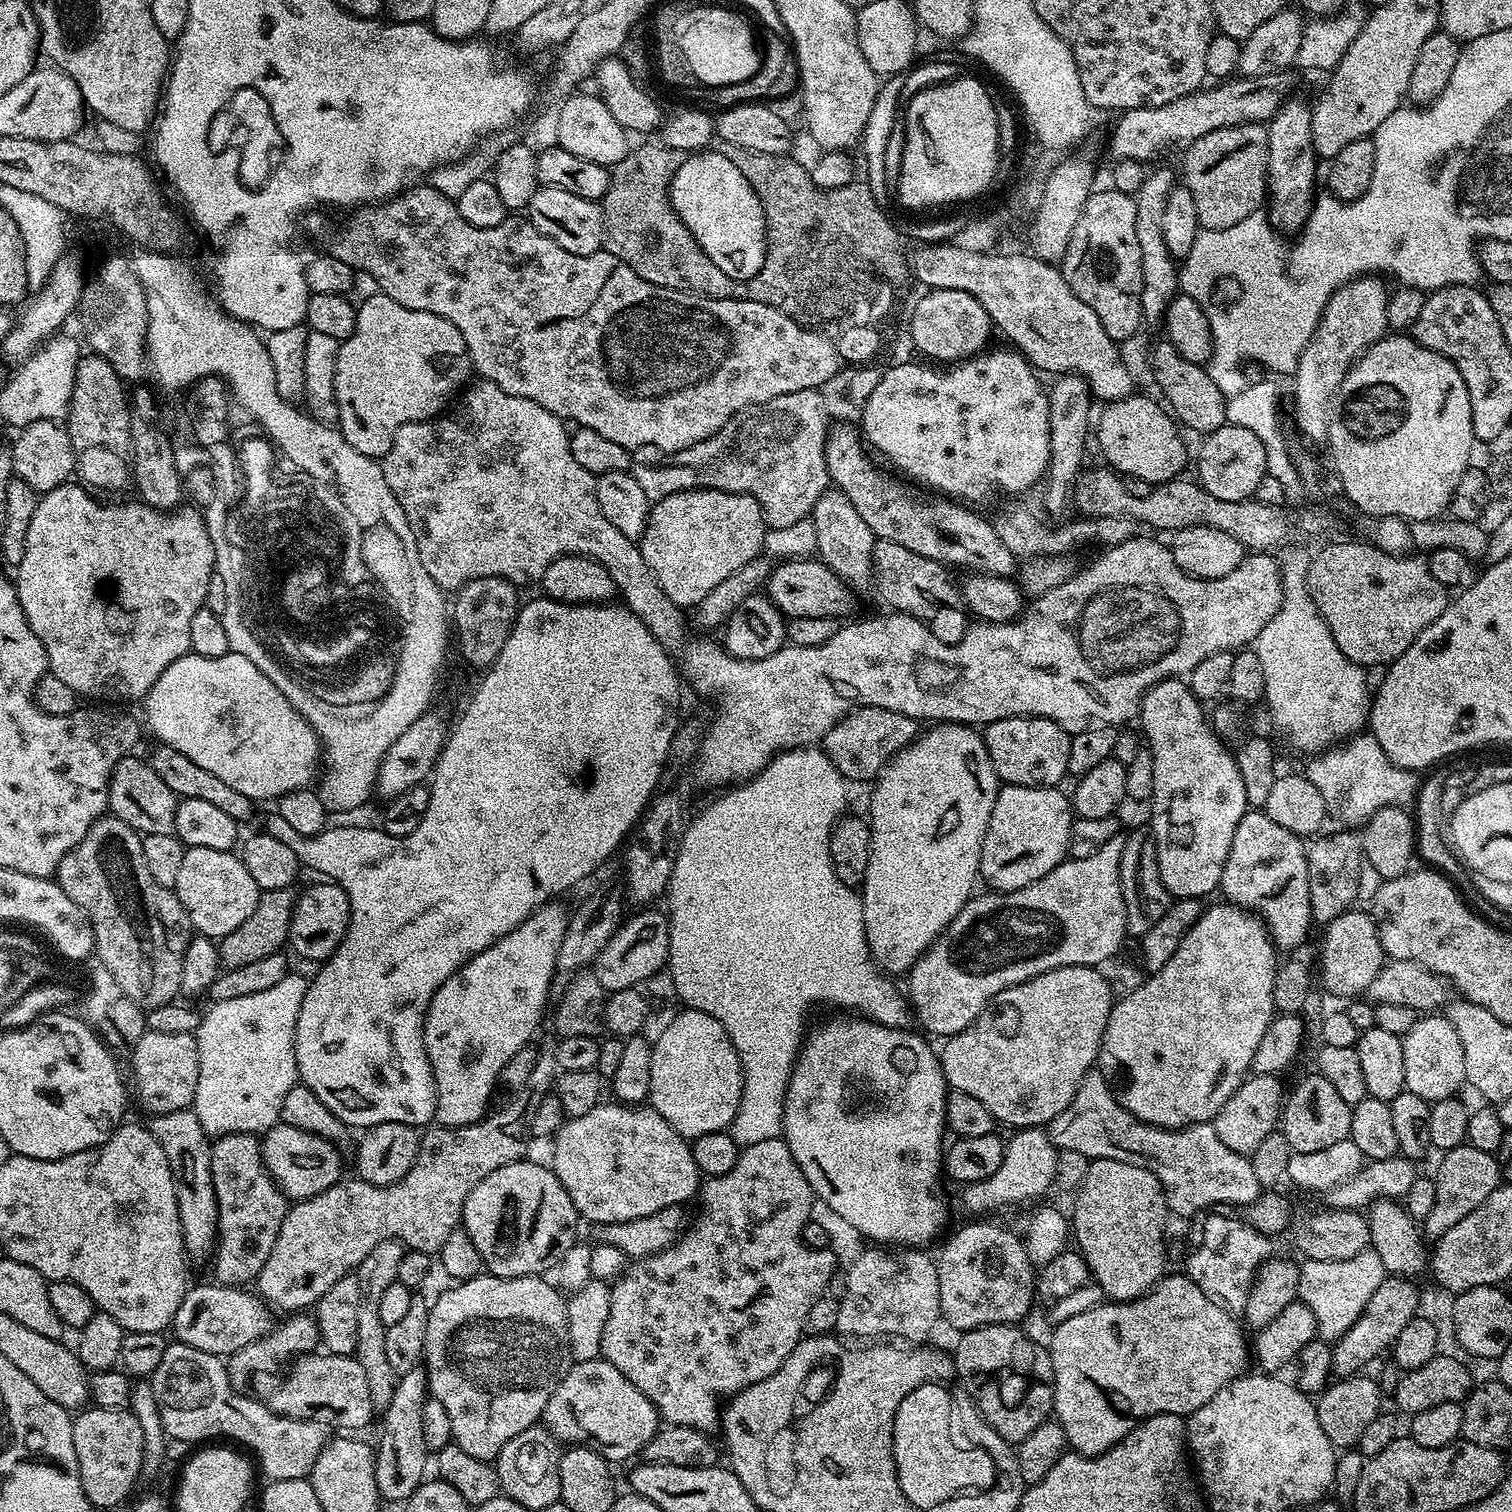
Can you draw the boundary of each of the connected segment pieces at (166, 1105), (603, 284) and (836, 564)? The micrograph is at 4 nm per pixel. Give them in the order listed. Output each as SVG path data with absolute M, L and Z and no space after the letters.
M144 1032L130 1049L132 1080L142 1107L152 1116L170 1114L189 1107L198 1086L198 1046L193 1033L158 1034Z
M420 186L409 187L407 190L401 191L399 194L391 197L387 202L377 202L371 206L357 207L355 211L353 211L356 213L349 218L348 225L333 238L332 248L330 248L331 255L342 262L346 262L346 266L350 266L356 272L370 274L375 282L378 282L380 292L385 296L394 298L394 302L398 302L398 306L406 306L406 310L422 310L430 314L438 314L442 318L454 322L454 326L458 326L462 338L466 338L466 350L470 354L472 366L477 377L494 382L494 386L506 390L506 394L514 394L518 398L530 398L530 402L538 402L538 406L546 406L546 410L550 410L554 415L560 417L561 420L574 418L580 423L581 428L598 430L598 434L602 434L605 438L610 438L610 442L618 442L618 446L629 450L641 448L642 446L650 446L651 448L658 449L659 452L686 450L690 446L694 446L698 442L710 438L718 430L722 430L722 426L726 426L726 422L730 422L730 418L734 418L737 412L745 412L745 410L753 408L756 404L765 404L766 402L770 402L770 398L778 398L782 394L794 394L798 390L810 390L811 388L817 390L823 389L825 387L823 384L830 383L831 380L835 378L836 371L842 368L842 361L839 354L834 350L834 347L829 347L829 343L824 337L823 331L809 330L807 327L791 320L782 310L766 302L758 302L757 300L747 298L719 300L718 298L710 298L709 296L697 296L694 292L675 292L669 288L658 286L654 282L646 282L646 278L638 278L638 274L634 274L634 270L630 270L630 266L626 266L626 262L614 258L614 254L610 254L609 252L601 250L594 254L579 256L578 254L570 254L570 250L562 250L562 246L558 246L558 242L554 242L554 238L546 238L546 234L542 234L538 231L538 229L532 225L531 220L520 214L509 215L507 220L498 222L498 226L486 226L485 228L470 226L470 222L466 222L466 218L462 218L455 199L444 197L439 190L431 186L424 186L424 188L416 187Z
M829 487L812 507L810 522L816 535L816 552L824 565L841 576L853 590L864 588L867 584L869 587L874 580L872 555L877 538L858 515L858 510L854 510L854 502L850 502L850 498L846 498L846 494L842 494L839 488Z

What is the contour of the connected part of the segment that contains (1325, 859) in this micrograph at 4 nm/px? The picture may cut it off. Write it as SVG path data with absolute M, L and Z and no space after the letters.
M1392 805L1390 807L1383 807L1382 810L1378 810L1372 815L1371 819L1367 821L1367 823L1360 826L1358 829L1347 829L1347 830L1340 830L1344 832L1336 832L1334 834L1325 834L1319 835L1316 839L1313 839L1313 844L1310 844L1308 849L1308 860L1307 860L1307 872L1310 874L1310 900L1311 900L1311 914L1313 923L1318 926L1323 926L1329 924L1330 921L1333 921L1334 918L1338 918L1346 911L1351 909L1351 904L1355 899L1358 898L1358 871L1356 872L1356 860L1360 860L1363 856L1368 860L1369 864L1373 867L1371 868L1381 879L1392 879L1394 877L1400 877L1404 875L1407 871L1411 869L1412 864L1410 864L1412 860L1412 854L1414 858L1414 853L1416 850L1416 827L1415 821L1411 816L1411 813L1400 807L1399 805Z

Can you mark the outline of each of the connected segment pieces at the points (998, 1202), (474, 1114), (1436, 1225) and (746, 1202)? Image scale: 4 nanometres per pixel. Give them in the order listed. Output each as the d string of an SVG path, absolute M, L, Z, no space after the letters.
M1043 1127L1021 1128L1004 1146L1002 1166L990 1178L973 1184L965 1184L959 1190L960 1200L968 1212L992 1214L995 1208L1004 1208L1007 1204L1020 1204L1023 1200L1032 1200L1040 1196L1049 1187L1053 1187L1058 1149Z
M560 902L543 904L538 911L530 914L530 918L510 930L510 934L474 954L474 958L467 960L454 975L442 982L442 986L438 986L424 1019L424 1045L436 1087L437 1125L461 1128L484 1119L496 1080L498 1084L510 1058L530 1043L532 1031L544 1016L548 991L552 988L552 975L555 977L558 972L558 946L562 942L562 934L566 934L569 915L569 909L564 909Z
M1467 1142L1451 1148L1439 1158L1440 1165L1437 1166L1436 1172L1434 1171L1438 1198L1430 1210L1430 1218L1422 1222L1423 1235L1432 1242L1439 1240L1442 1234L1446 1234L1450 1226L1462 1222L1466 1214L1478 1210L1478 1206L1482 1206L1482 1202L1486 1202L1486 1198L1490 1198L1490 1194L1494 1194L1494 1190L1502 1183L1500 1164L1496 1161L1495 1155L1486 1150L1478 1150Z
M782 1138L754 1142L754 1146L741 1148L740 1157L734 1162L734 1170L730 1170L730 1174L710 1176L701 1183L699 1200L700 1213L697 1214L696 1221L687 1225L686 1231L675 1244L658 1254L647 1256L645 1260L629 1263L615 1278L611 1285L610 1314L601 1338L600 1356L618 1366L618 1370L622 1370L622 1374L626 1374L626 1378L630 1378L630 1382L634 1382L642 1394L646 1394L646 1398L650 1398L665 1425L681 1424L711 1433L712 1427L721 1423L722 1402L770 1378L770 1374L781 1368L786 1358L790 1358L790 1354L800 1345L805 1335L806 1314L810 1314L810 1306L814 1306L814 1302L818 1302L818 1298L827 1293L830 1276L838 1269L838 1262L831 1247L811 1248L802 1238L804 1225L810 1219L808 1211L814 1205L814 1193L798 1162L794 1162L790 1146Z

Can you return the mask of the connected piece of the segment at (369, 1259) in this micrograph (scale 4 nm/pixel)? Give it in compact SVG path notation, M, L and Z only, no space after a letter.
M399 1240L378 1242L366 1258L357 1266L355 1276L358 1278L358 1334L356 1335L356 1361L366 1370L366 1382L370 1386L370 1402L377 1409L388 1407L390 1398L394 1398L397 1375L390 1370L390 1362L386 1358L386 1328L378 1314L378 1302L382 1293L390 1287L390 1282L396 1280L398 1266L402 1263L406 1249Z

